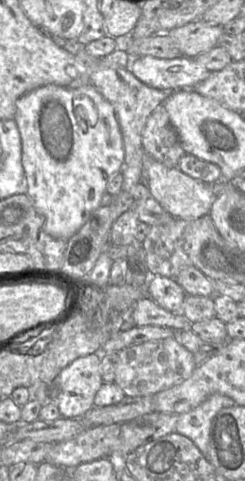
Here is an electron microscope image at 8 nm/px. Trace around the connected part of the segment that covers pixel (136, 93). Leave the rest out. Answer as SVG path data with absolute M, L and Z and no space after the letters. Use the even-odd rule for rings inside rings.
M60 37L52 38L58 45L72 53L76 60L86 68L90 77L90 84L113 106L121 128L125 150L125 161L121 171L123 174L121 190L129 192L133 196L135 186L142 182L143 177L142 160L145 151L142 145L142 136L147 119L160 104L177 90L159 90L149 87L139 81L130 70L119 66L106 65L103 58L88 54L85 50L86 45L81 45L78 41L68 41Z

